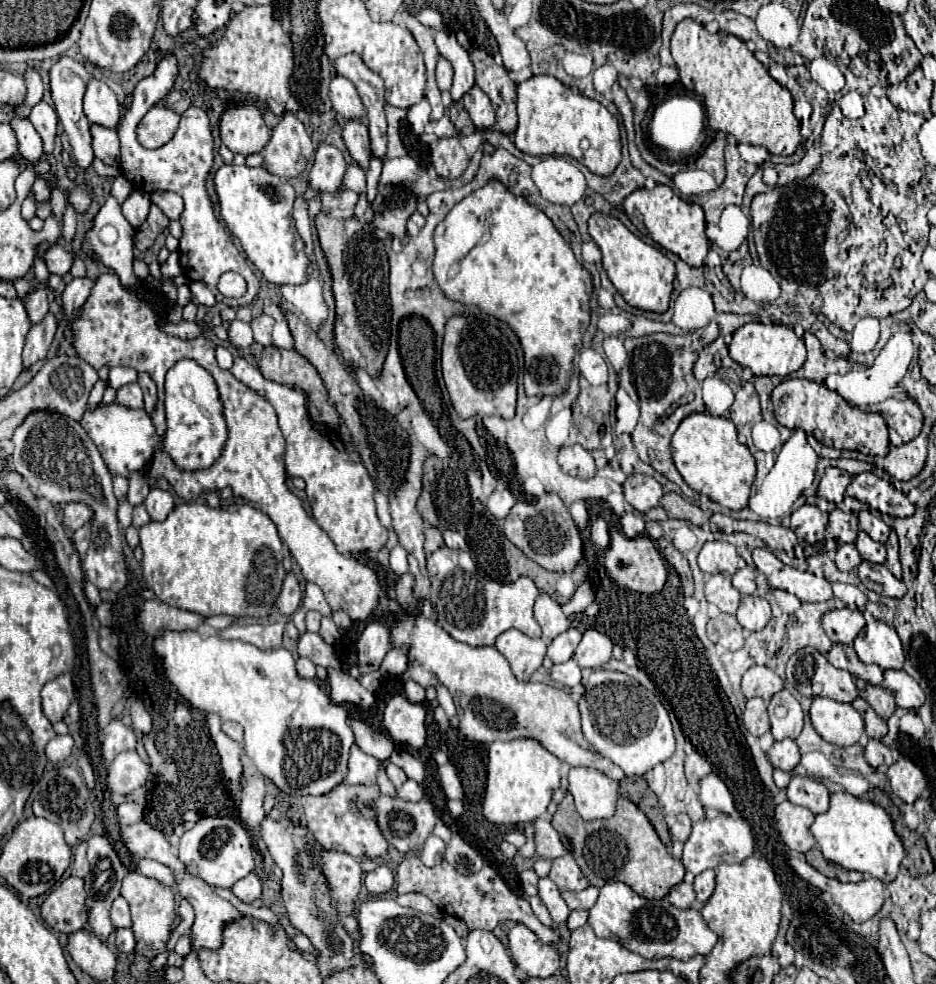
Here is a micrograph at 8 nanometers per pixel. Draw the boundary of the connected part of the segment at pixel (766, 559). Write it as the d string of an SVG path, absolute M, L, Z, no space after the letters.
M757 548L753 552L753 560L759 572L767 576L771 586L785 588L795 594L801 602L827 602L833 598L831 584L825 578L819 578L811 572L799 572L787 564L783 564L773 552Z

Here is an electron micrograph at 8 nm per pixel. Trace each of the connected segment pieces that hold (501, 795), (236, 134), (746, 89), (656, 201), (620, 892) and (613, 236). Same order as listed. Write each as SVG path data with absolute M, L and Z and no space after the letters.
M515 738L509 742L493 742L489 746L487 788L483 814L493 824L525 824L541 818L551 802L553 790L559 788L561 760L545 750L539 740Z
M229 98L219 116L219 136L231 152L249 156L265 148L271 138L271 130L255 104Z
M685 18L671 36L671 54L681 84L703 98L709 126L715 132L721 130L733 134L737 142L763 146L769 154L791 156L797 150L801 134L789 90L769 76L767 68L747 50L741 38L723 32L711 34L703 24Z
M657 184L653 190L639 188L623 198L623 210L637 230L657 242L661 248L677 254L689 266L703 266L709 252L709 240L705 236L705 216L697 202L685 202L669 186Z
M611 882L599 888L599 898L595 906L589 910L587 924L599 938L613 936L623 946L627 946L629 952L635 952L647 960L659 960L659 958L689 960L695 954L705 956L717 942L715 932L711 932L707 924L703 924L703 918L699 916L697 908L679 910L673 904L667 904L667 898L663 898L661 902L641 898L623 882Z
M595 212L589 218L589 234L603 252L603 268L607 270L609 280L627 304L651 312L665 312L669 308L675 264L663 252L637 238L621 220L603 212Z

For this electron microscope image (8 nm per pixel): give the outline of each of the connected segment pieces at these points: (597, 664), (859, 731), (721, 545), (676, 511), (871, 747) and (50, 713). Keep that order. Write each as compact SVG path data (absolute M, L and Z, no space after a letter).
M589 628L583 632L583 638L573 654L573 660L581 668L601 668L603 664L609 662L611 648L613 642L605 634L597 632L595 628Z
M815 696L809 710L817 734L835 746L857 744L863 736L863 718L851 704L841 704L831 698Z
M711 540L705 542L699 552L699 568L705 574L725 574L733 576L737 572L739 554L733 544Z
M675 492L665 494L659 504L667 510L667 514L669 514L671 518L683 518L683 520L689 520L689 522L693 522L693 524L697 524L697 526L703 526L703 524L705 524L705 518L703 518L701 508L699 508L697 504L691 504L691 502L687 502L687 500L683 500L683 498L681 498L679 494L675 494Z
M869 740L867 748L865 748L865 758L867 758L869 766L873 766L873 768L889 768L893 764L891 750L879 740Z
M61 674L55 680L47 682L41 690L41 706L43 714L49 718L49 722L63 720L69 704L73 700L73 680L71 674Z

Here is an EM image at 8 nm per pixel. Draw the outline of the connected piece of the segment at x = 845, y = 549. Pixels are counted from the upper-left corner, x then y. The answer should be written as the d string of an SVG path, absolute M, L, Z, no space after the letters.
M841 544L839 550L837 550L837 556L835 556L835 564L839 570L843 572L849 572L849 570L855 570L861 562L861 556L855 548L855 544Z

